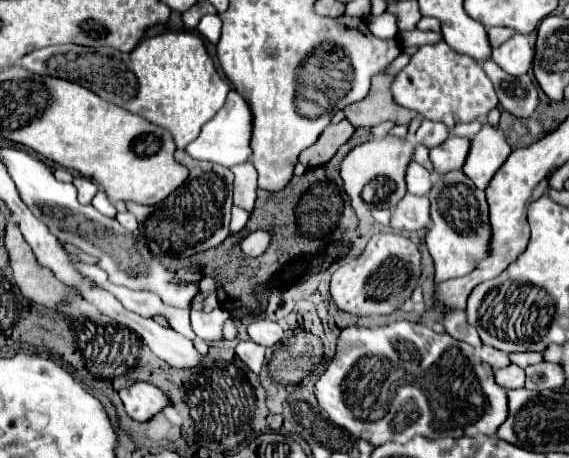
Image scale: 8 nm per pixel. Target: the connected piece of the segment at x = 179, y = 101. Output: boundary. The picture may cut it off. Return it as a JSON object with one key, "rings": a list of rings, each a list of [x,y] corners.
{"rings":[[[168,32],[146,38],[130,54],[108,46],[46,46],[26,54],[22,68],[34,74],[76,80],[76,84],[92,90],[100,98],[170,130],[178,148],[186,148],[200,134],[200,128],[224,106],[232,90],[232,84],[218,74],[204,38],[194,32]]]}

